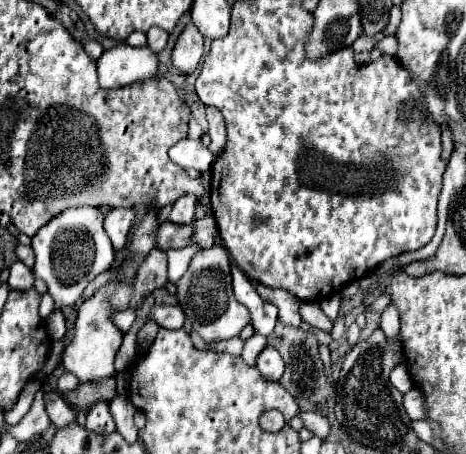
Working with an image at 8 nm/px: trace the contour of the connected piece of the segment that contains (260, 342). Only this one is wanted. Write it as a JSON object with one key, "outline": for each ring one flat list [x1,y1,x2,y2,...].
{"outline":[[253,333,247,341,245,341,245,347,241,351,241,359,249,365,255,365,255,359,257,355,263,351,263,347,267,345,267,337,261,337,257,333]]}

